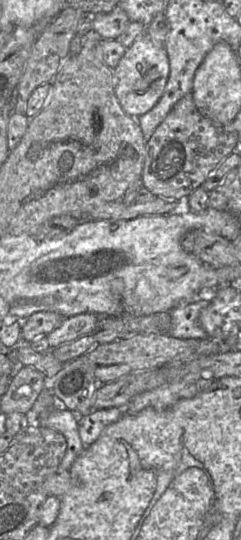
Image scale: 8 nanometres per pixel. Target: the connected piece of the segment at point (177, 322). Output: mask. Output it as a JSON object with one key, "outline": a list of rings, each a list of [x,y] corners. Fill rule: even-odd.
{"outline":[[[206,300],[191,301],[171,310],[171,324],[167,334],[183,340],[210,338],[199,322],[200,313],[207,304]]]}

